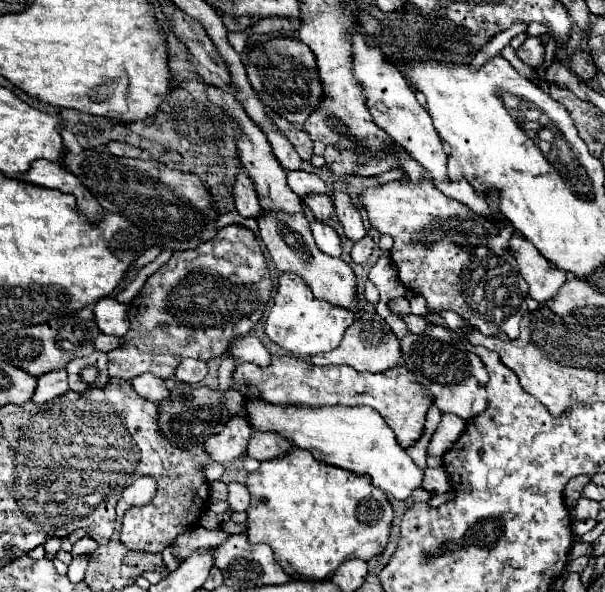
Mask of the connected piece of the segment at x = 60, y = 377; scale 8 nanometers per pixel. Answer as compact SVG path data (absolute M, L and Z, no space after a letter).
M52 370L52 372L38 376L38 386L34 390L32 400L36 404L42 404L42 402L48 402L48 400L64 394L64 392L68 392L66 372L64 370Z

